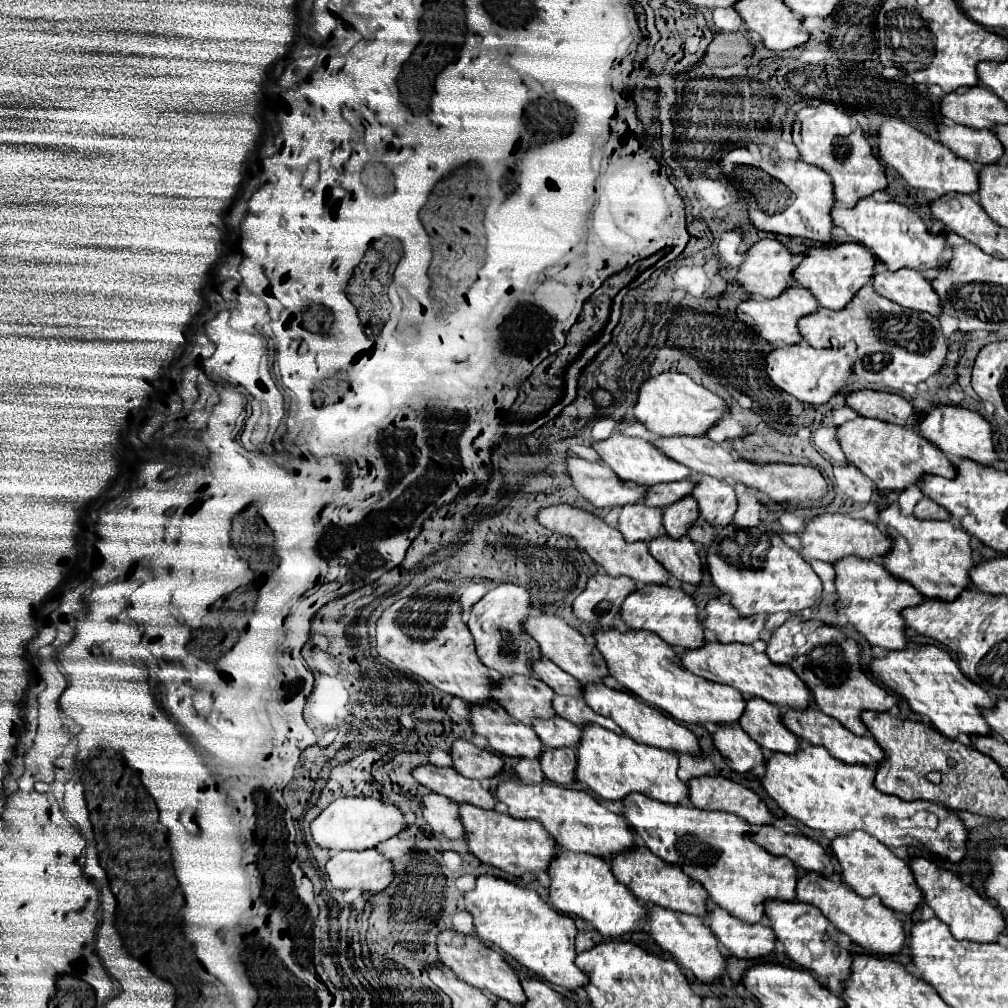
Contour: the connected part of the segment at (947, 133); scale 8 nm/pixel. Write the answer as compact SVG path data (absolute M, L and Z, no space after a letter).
M950 121L936 123L936 129L940 143L970 163L986 165L1002 159L1002 145L992 131L974 131L974 127L956 125Z

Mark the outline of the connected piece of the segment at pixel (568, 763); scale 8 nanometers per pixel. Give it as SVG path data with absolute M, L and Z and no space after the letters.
M544 747L540 755L540 765L544 775L558 785L572 785L576 769L576 751L572 747Z

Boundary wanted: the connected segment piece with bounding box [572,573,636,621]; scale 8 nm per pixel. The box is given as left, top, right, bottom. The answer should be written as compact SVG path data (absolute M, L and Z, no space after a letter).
M596 573L594 577L588 579L584 591L574 599L574 615L582 621L592 621L594 615L598 619L598 605L602 601L608 601L612 607L610 611L618 611L620 599L636 589L636 583L626 577L610 577L610 575L600 575Z

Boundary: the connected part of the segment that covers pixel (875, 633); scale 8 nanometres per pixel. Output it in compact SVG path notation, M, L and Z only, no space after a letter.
M846 557L838 559L838 563L832 563L836 577L834 587L838 595L838 613L846 615L850 625L860 631L870 645L878 645L882 649L904 649L906 647L906 623L900 617L900 611L904 607L912 607L922 603L922 595L914 591L914 587L906 581L900 581L892 577L880 563L870 559L858 559L858 557Z

